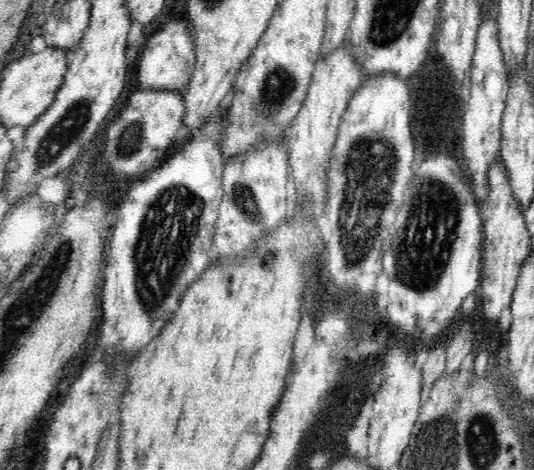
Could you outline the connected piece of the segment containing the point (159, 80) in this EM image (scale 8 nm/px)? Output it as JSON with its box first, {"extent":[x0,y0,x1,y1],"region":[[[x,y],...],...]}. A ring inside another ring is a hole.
{"extent":[138,21,195,91],"region":[[[174,21],[154,33],[138,63],[138,81],[146,91],[181,91],[187,88],[195,68],[195,41],[184,21]]]}

